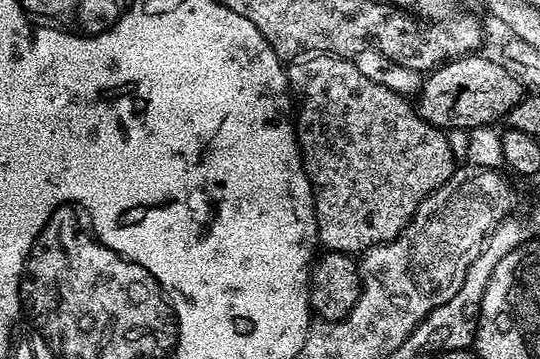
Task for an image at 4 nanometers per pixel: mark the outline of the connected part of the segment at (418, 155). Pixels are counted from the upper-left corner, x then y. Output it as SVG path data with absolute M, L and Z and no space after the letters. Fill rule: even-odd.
M329 53L295 59L286 67L290 90L296 96L296 130L302 163L314 188L318 243L327 251L365 253L371 247L391 243L405 232L423 199L441 192L455 178L454 151L446 140L445 130L431 125L418 114L413 102L377 83L382 81L371 75L365 75L346 57Z

